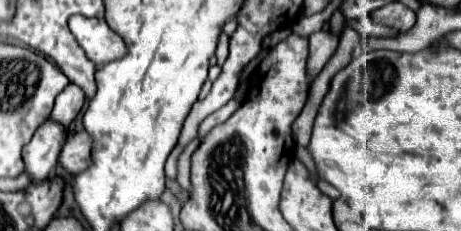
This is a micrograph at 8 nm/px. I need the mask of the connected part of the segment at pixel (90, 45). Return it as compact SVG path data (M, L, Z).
M74 16L70 18L70 32L86 52L86 58L90 58L90 62L98 66L118 60L122 58L122 54L126 54L122 38L114 30L110 30L104 20Z

